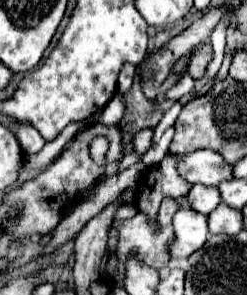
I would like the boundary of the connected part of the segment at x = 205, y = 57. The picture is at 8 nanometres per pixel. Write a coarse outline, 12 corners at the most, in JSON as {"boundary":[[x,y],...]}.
{"boundary":[[210,43],[196,47],[188,59],[188,75],[200,79],[212,59]]}

